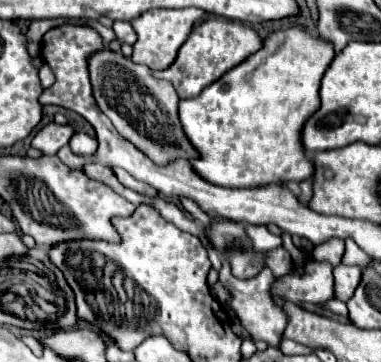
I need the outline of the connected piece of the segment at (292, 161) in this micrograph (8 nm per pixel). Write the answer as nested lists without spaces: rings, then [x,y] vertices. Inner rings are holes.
[[[300,26],[288,28],[288,30],[280,30],[280,32],[272,32],[264,38],[264,44],[258,52],[250,54],[242,64],[234,66],[230,72],[226,72],[226,76],[222,76],[220,80],[216,80],[214,84],[210,84],[208,88],[204,88],[200,92],[200,96],[190,98],[190,100],[182,100],[180,102],[180,120],[184,126],[186,136],[190,138],[190,142],[196,146],[196,150],[200,152],[198,160],[192,160],[194,170],[208,182],[212,184],[222,184],[226,188],[250,188],[250,186],[258,186],[258,184],[268,184],[268,182],[302,182],[306,178],[310,178],[314,174],[314,164],[310,164],[310,158],[306,156],[306,150],[302,146],[302,124],[306,124],[306,120],[320,108],[320,80],[328,68],[328,64],[334,58],[334,48],[330,42],[320,40],[318,36],[308,34],[306,30],[302,30]]]

